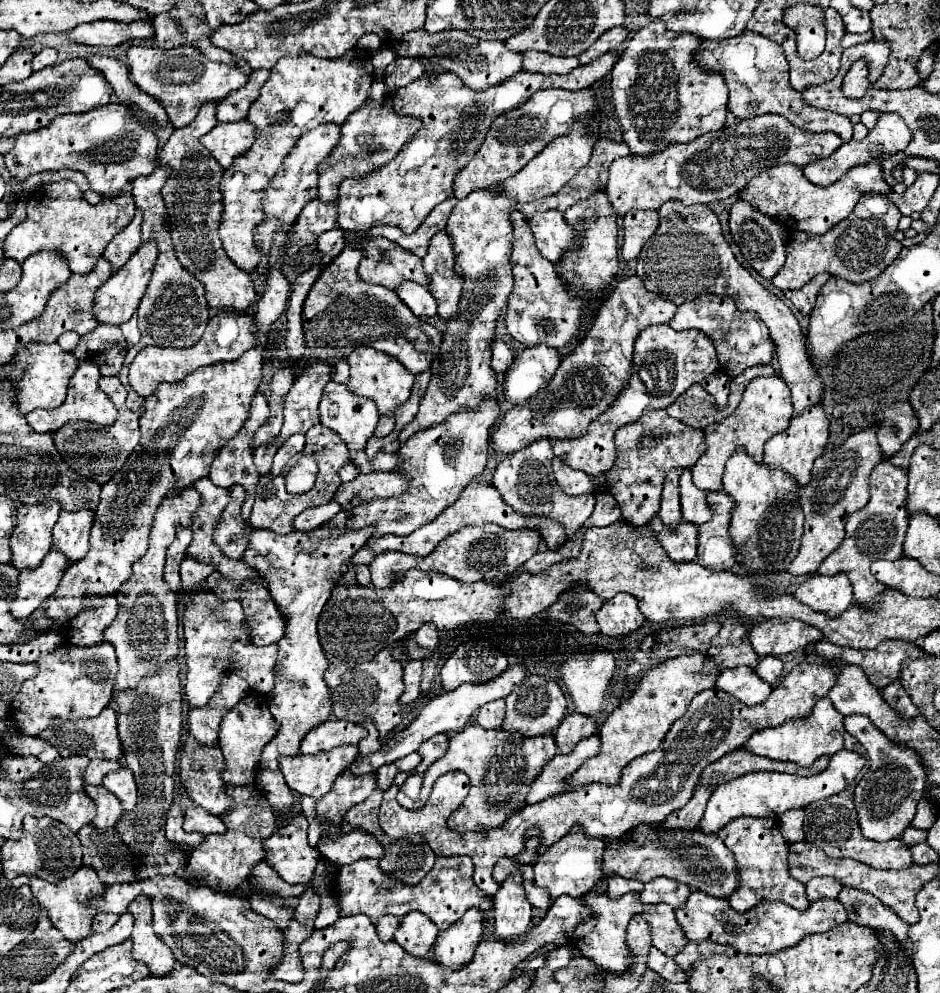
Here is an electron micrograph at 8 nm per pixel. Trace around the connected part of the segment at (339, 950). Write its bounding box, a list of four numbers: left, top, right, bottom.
[323,941,349,964]

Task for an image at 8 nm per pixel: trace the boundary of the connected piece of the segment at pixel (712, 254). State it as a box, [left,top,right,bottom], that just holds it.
[637,201,823,413]

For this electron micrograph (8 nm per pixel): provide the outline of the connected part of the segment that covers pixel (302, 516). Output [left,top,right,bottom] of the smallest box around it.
[293,501,341,531]

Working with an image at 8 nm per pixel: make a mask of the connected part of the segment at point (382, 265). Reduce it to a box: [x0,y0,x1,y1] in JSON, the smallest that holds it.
[349,237,427,289]

